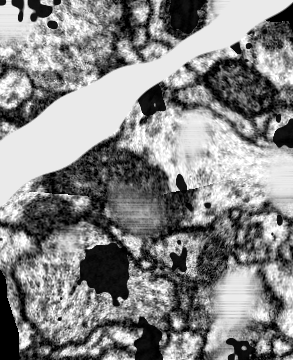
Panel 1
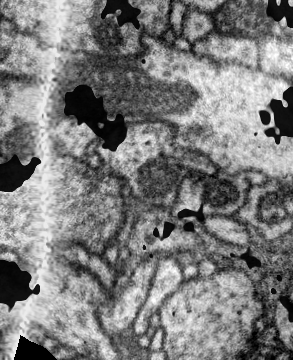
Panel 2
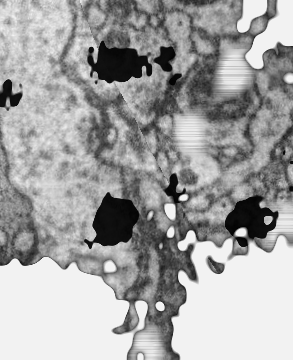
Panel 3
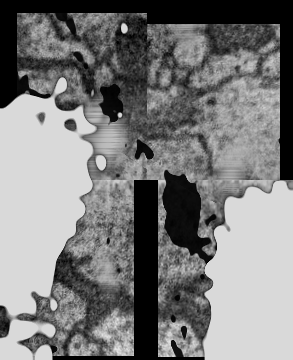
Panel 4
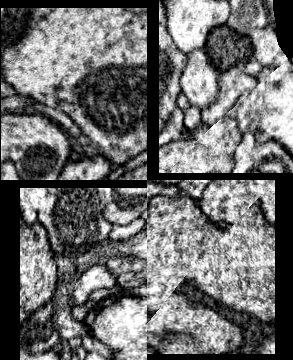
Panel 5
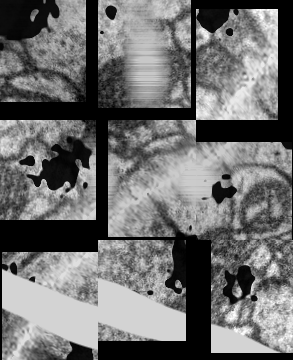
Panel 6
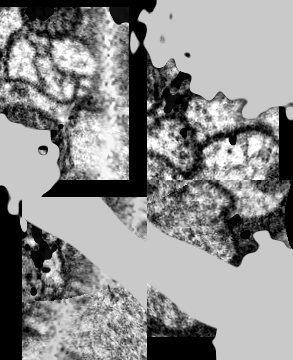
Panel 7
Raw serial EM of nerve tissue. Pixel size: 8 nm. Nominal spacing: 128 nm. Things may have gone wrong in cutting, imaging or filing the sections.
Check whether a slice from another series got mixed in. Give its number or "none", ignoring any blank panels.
3

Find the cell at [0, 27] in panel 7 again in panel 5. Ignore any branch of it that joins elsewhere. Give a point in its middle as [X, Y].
[270, 49]

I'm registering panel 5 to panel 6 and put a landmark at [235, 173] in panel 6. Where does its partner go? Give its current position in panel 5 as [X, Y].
[247, 133]

